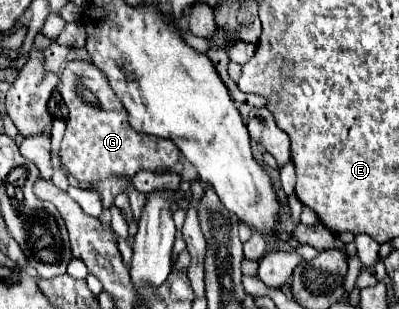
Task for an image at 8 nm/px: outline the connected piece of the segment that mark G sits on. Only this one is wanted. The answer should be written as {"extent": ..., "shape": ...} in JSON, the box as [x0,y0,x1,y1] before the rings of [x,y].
{"extent":[58,59,180,209],"shape":[[[76,59],[76,61],[66,63],[66,67],[60,71],[58,91],[70,111],[70,117],[66,121],[66,133],[62,139],[62,163],[68,167],[72,177],[76,177],[78,181],[92,183],[90,189],[96,189],[102,195],[104,209],[108,209],[114,203],[114,197],[126,189],[128,179],[132,179],[140,169],[160,173],[160,171],[166,171],[172,165],[176,165],[176,161],[180,157],[178,147],[170,139],[134,131],[128,123],[128,113],[126,113],[122,101],[118,99],[118,95],[112,91],[106,75],[100,69],[96,69],[96,65],[92,65],[90,61]]]}

